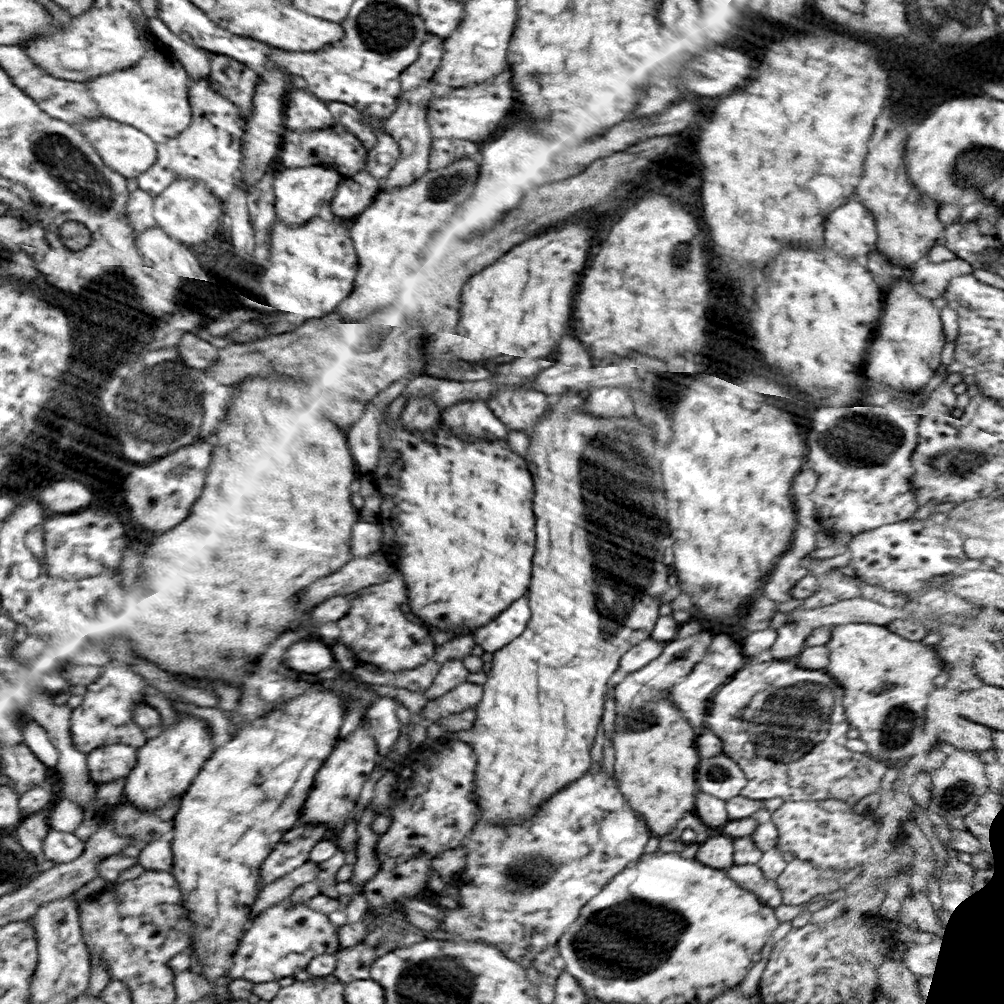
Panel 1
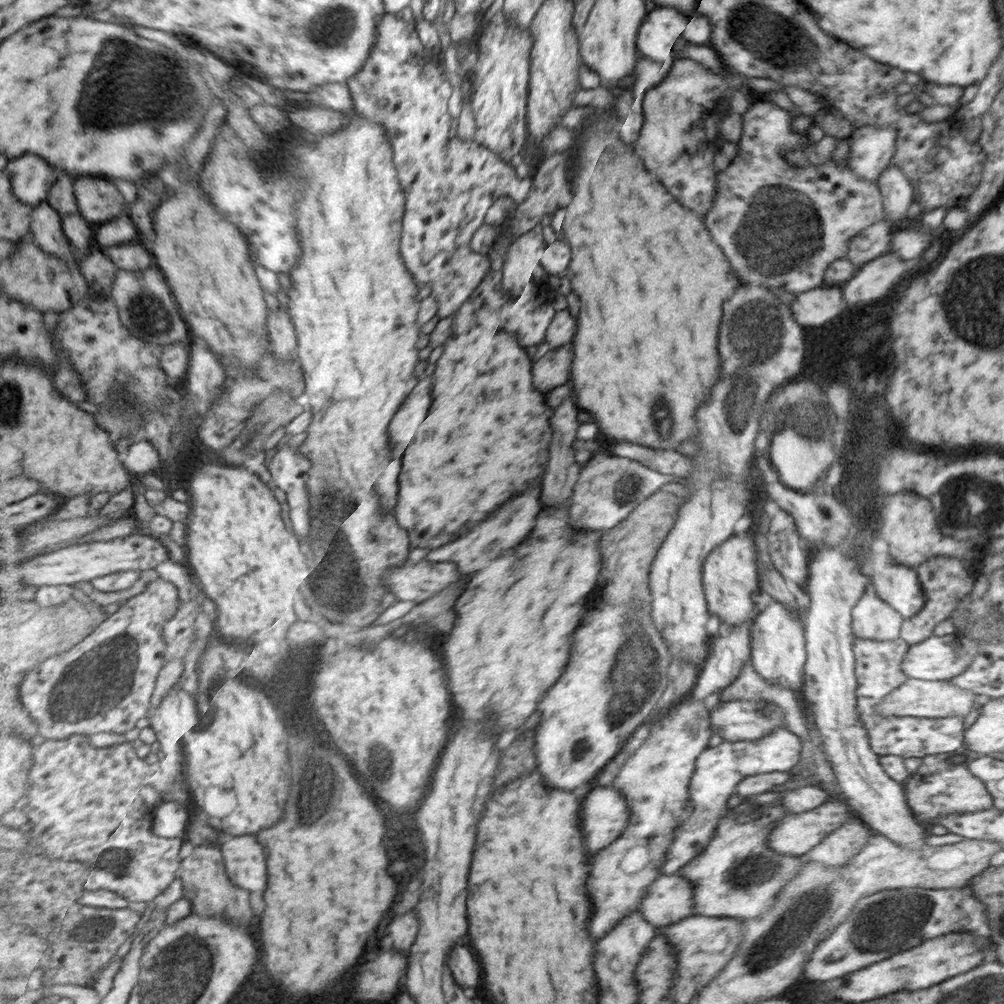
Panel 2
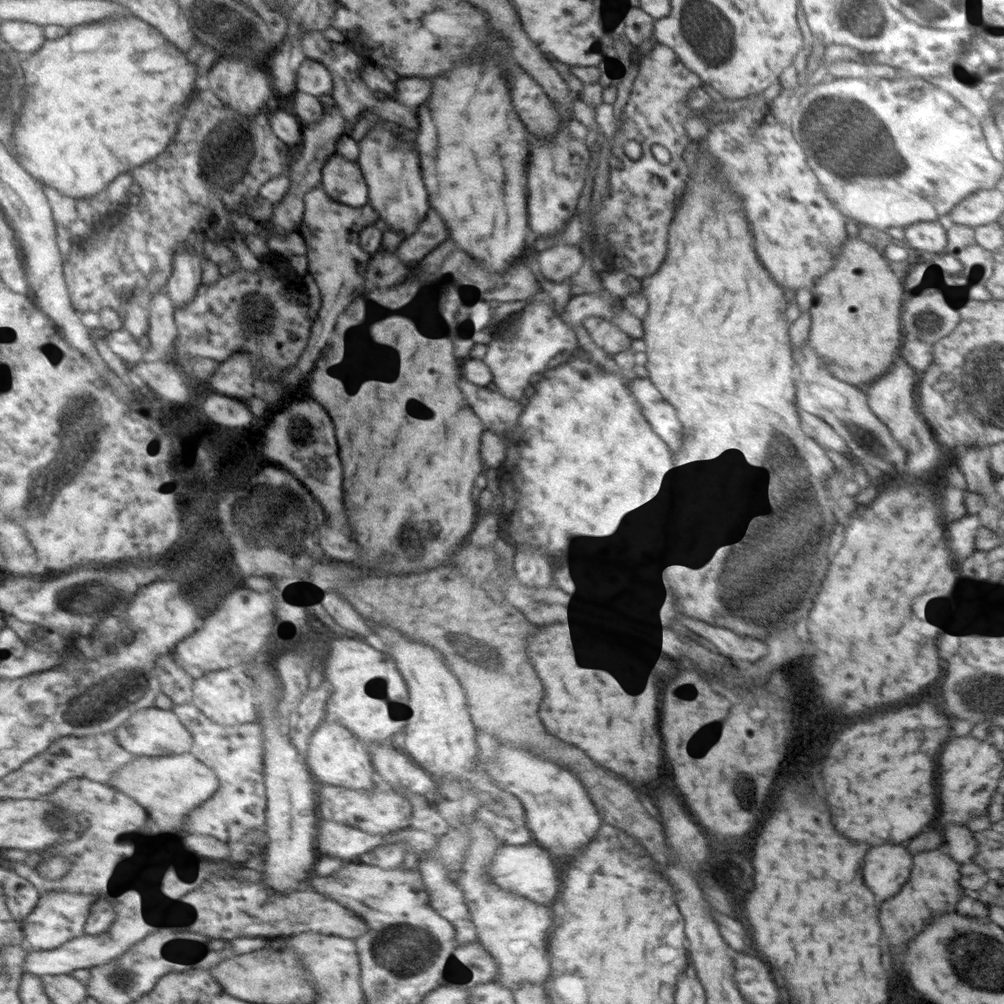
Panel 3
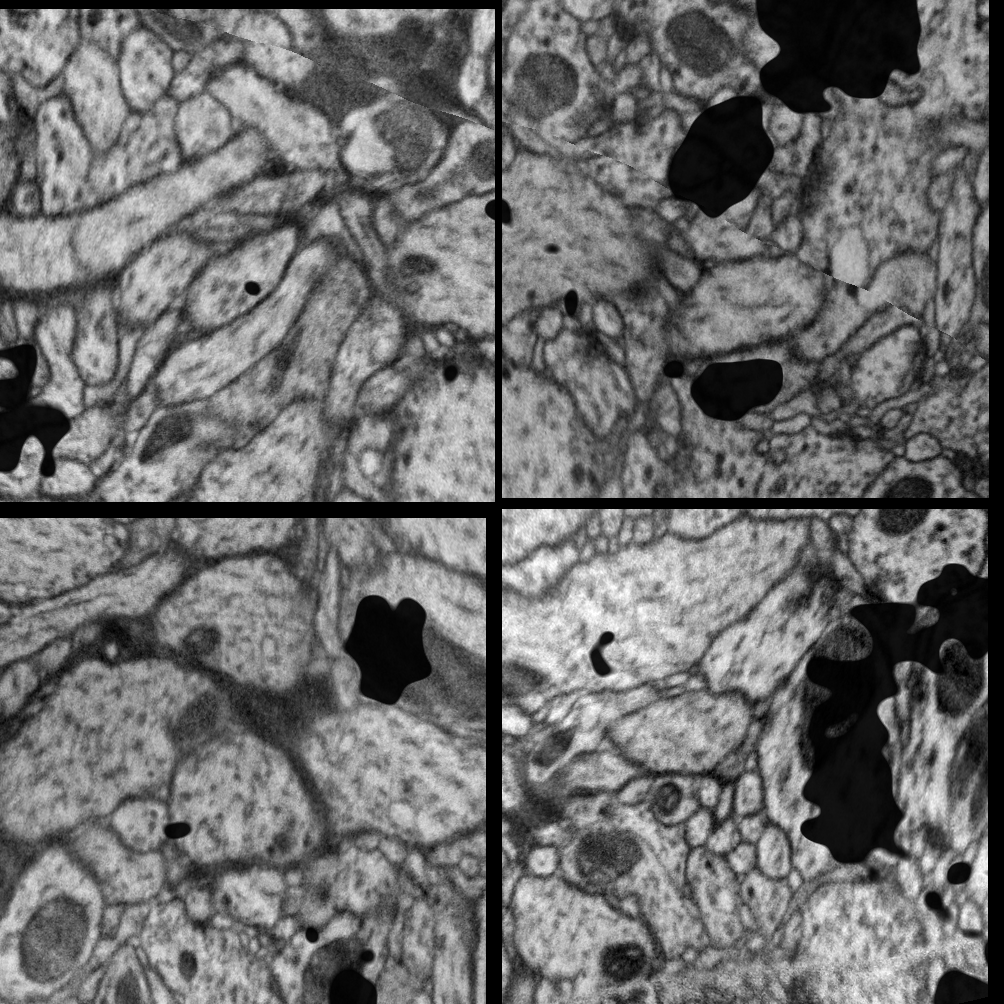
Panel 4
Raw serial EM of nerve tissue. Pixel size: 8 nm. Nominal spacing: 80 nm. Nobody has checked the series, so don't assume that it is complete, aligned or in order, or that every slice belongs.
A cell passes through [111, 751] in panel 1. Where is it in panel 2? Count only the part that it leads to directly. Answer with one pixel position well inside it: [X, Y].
[663, 35]

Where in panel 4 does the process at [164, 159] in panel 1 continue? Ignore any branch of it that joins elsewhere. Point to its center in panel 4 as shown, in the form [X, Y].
[66, 174]

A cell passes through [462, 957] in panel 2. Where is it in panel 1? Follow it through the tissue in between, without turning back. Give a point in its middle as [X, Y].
[679, 13]

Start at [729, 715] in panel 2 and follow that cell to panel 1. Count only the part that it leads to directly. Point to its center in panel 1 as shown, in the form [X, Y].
[339, 147]

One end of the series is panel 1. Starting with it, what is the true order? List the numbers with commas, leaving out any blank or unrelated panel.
1, 3, 4, 2

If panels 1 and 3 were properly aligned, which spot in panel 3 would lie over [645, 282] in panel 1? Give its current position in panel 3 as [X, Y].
[721, 764]

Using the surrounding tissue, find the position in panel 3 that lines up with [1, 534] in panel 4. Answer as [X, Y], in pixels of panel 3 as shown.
[599, 948]

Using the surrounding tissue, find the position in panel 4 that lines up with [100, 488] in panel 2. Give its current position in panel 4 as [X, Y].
[524, 910]

